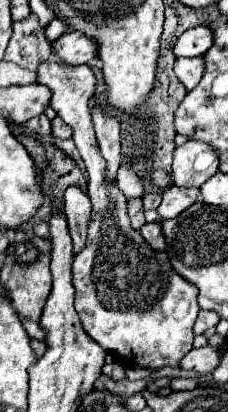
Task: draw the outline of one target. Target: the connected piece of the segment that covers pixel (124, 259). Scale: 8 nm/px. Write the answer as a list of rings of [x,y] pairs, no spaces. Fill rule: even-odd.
[[[42,62],[36,70],[38,84],[48,86],[52,90],[50,108],[62,118],[64,124],[72,128],[72,140],[76,142],[76,148],[86,164],[88,170],[88,196],[92,200],[92,220],[88,224],[88,242],[86,248],[74,258],[72,262],[72,284],[76,288],[76,312],[80,316],[80,322],[86,330],[86,334],[96,340],[104,350],[118,354],[122,360],[126,360],[132,366],[142,368],[164,368],[164,366],[178,366],[182,356],[192,350],[192,326],[198,318],[198,288],[174,274],[170,260],[164,252],[154,252],[140,236],[138,230],[130,226],[130,220],[126,216],[126,198],[118,190],[118,186],[108,186],[104,182],[104,168],[106,162],[100,156],[94,126],[92,126],[92,114],[88,100],[94,94],[96,78],[90,70],[90,66],[68,66],[58,62]]]

